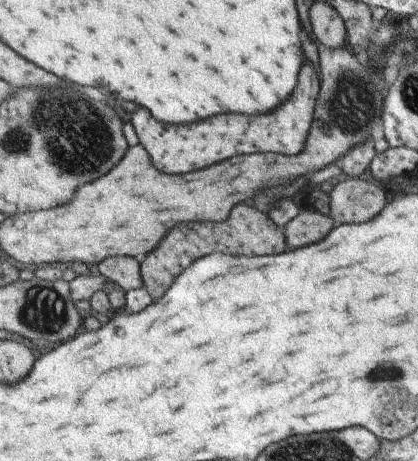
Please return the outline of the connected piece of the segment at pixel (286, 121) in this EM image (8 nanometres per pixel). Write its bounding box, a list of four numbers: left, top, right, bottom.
[131,63,319,173]

